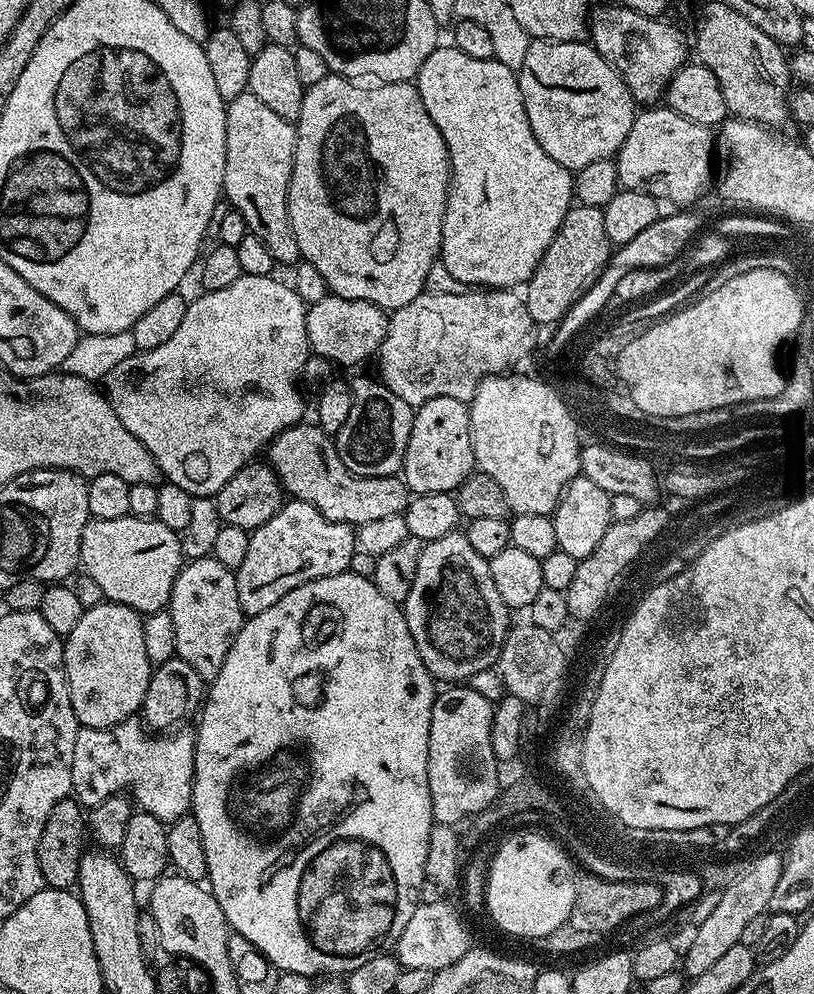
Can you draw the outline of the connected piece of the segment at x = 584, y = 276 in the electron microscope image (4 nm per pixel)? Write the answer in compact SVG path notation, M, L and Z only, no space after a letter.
M582 203L569 208L566 218L562 218L562 226L558 226L558 234L554 234L546 254L542 254L523 293L526 306L530 310L530 318L534 323L538 326L559 325L564 315L574 306L574 302L578 302L578 298L582 298L582 294L586 294L586 290L590 290L590 286L598 282L613 251L613 244L606 238L603 208Z

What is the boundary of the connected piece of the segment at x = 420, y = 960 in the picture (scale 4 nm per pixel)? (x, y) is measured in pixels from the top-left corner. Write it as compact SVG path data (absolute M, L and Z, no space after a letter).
M444 898L432 899L436 900L425 899L416 905L414 914L410 914L410 922L406 922L406 930L402 930L396 940L394 955L401 968L430 970L435 974L446 966L454 966L454 962L473 947L474 941L468 937L468 928L463 918L451 908L452 904Z

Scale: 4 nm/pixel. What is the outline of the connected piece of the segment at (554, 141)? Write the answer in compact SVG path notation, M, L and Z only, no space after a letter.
M533 39L526 50L526 62L522 62L518 69L518 79L522 102L526 106L526 118L530 122L530 130L534 130L534 138L538 138L538 146L542 146L554 162L569 170L579 170L590 166L590 162L615 157L636 120L638 105L625 86L624 79L603 56L596 53L591 43Z

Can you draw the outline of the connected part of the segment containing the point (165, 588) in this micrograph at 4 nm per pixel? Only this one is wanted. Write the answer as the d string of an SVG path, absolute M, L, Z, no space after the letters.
M131 514L114 518L113 521L89 519L88 525L82 530L82 546L80 562L83 575L94 578L102 590L105 601L113 604L125 604L141 614L158 612L168 607L168 599L174 590L174 582L184 567L181 537L170 526L166 526L155 518L133 516Z

